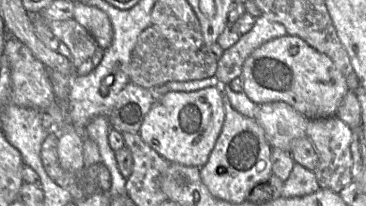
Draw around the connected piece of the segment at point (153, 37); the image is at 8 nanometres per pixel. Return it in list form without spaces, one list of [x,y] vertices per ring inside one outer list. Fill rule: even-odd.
[[[149,26],[140,33],[131,53],[128,77],[129,82],[144,88],[151,88],[172,81],[206,79],[214,76],[216,70],[217,61],[202,50],[178,50],[154,26]]]

